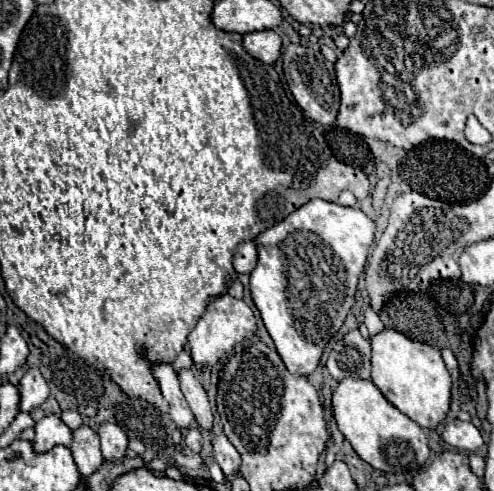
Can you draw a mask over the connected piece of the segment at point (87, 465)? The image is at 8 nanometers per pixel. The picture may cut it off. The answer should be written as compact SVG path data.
M82 425L74 431L74 441L72 441L70 449L72 449L74 461L82 475L94 473L104 463L98 433L94 429L90 429L88 425Z

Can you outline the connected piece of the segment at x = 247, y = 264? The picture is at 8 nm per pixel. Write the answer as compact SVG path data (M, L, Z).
M246 241L246 243L238 245L234 259L232 259L232 265L238 273L252 273L252 269L256 267L256 245L254 245L254 241Z

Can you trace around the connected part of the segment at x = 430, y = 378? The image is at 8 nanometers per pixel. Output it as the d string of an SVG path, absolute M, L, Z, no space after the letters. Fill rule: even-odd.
M384 329L370 337L372 347L372 383L382 395L420 427L434 429L450 407L450 373L438 349L428 343L408 339L396 329Z

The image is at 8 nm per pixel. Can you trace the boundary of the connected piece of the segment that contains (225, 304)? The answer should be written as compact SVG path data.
M224 293L208 303L204 315L198 319L196 327L190 331L186 347L190 349L194 363L202 363L206 367L212 367L226 351L230 351L234 345L248 339L254 331L256 331L256 319L254 319L252 309L244 301L234 299L228 293Z

